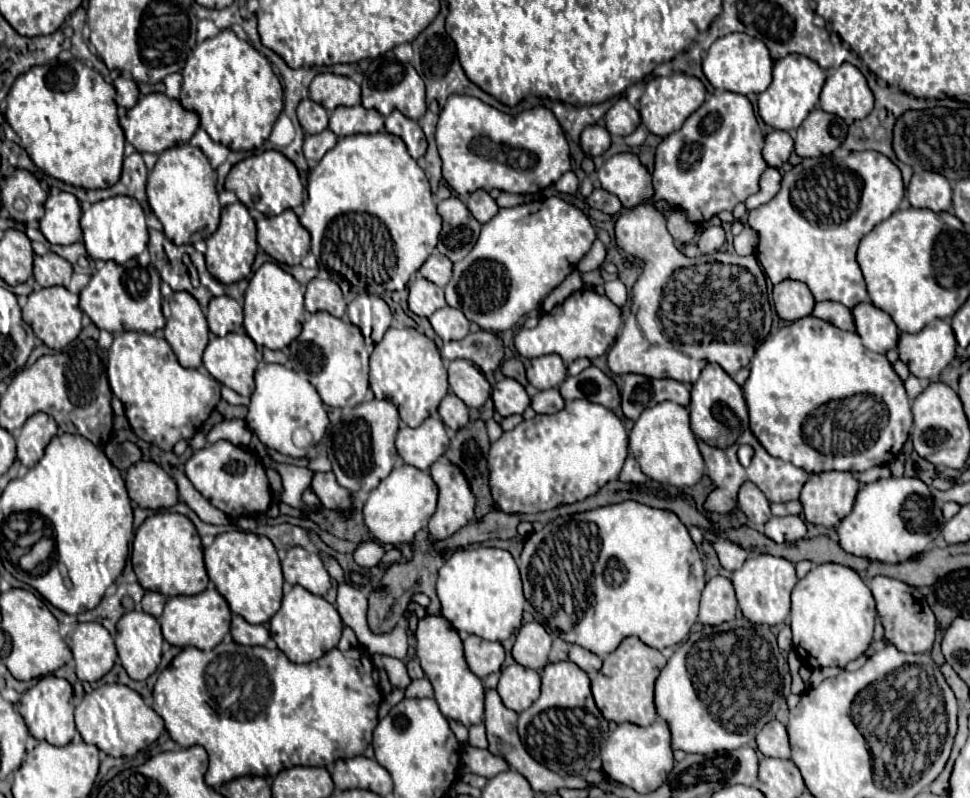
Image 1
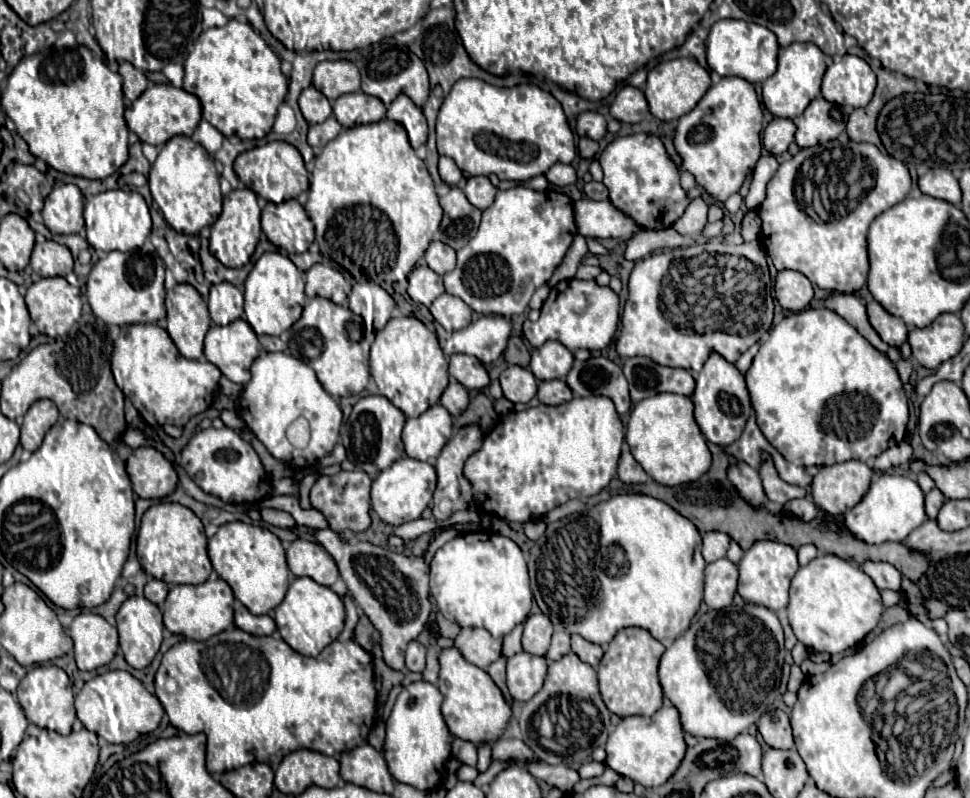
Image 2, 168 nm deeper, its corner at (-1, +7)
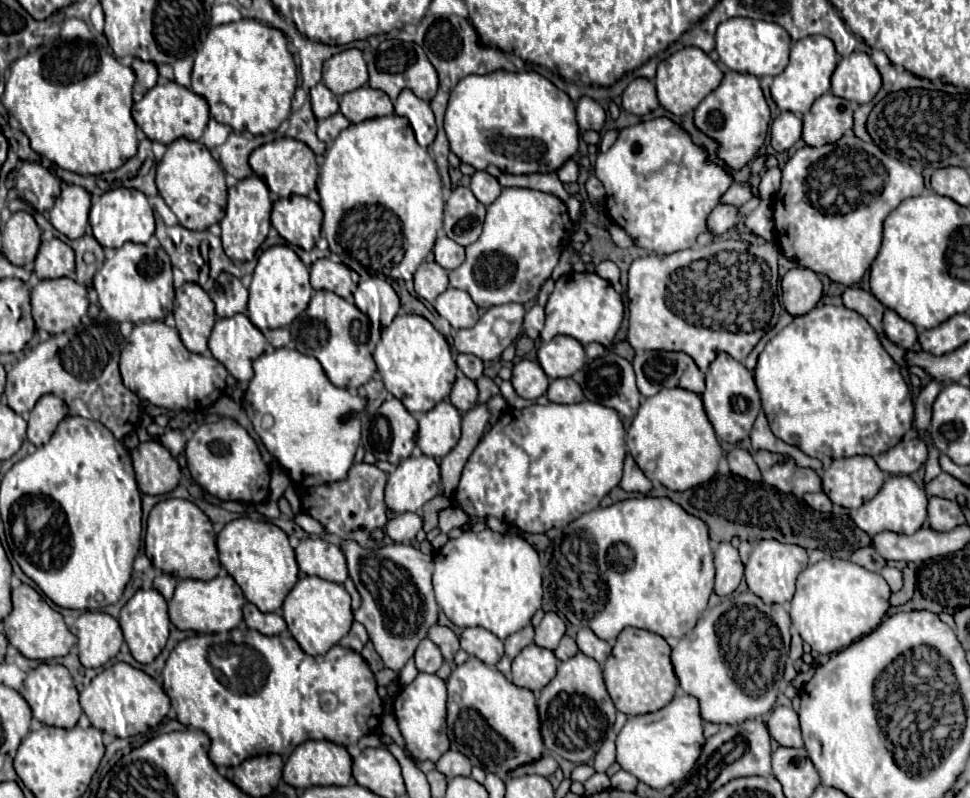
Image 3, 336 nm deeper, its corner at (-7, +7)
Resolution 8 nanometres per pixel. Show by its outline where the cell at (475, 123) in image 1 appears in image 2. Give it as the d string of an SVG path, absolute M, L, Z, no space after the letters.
M476 78L458 80L442 102L442 112L438 114L436 122L436 136L438 154L452 158L456 166L470 176L496 174L500 180L524 182L534 176L546 174L556 162L570 164L576 156L574 136L560 102L550 92L544 92L532 84L522 84L516 88L496 88Z

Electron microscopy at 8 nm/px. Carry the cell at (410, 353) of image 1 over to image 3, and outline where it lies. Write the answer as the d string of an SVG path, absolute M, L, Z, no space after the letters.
M418 314L396 316L390 326L382 329L374 360L386 390L394 394L412 414L428 412L438 402L448 398L458 373L446 338L424 316Z

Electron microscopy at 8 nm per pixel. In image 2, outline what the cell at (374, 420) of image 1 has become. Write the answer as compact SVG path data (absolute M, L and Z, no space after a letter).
M384 396L360 398L352 408L352 412L346 420L346 426L340 430L340 442L346 448L348 462L354 464L356 468L364 470L370 476L376 470L386 470L404 452L404 446L400 440L404 422L406 422L406 416L402 414L402 410L396 408L394 404L390 404L390 400L386 400Z

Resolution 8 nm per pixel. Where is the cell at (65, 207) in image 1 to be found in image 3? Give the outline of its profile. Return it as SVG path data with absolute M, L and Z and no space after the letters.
M64 186L54 208L48 212L48 218L60 234L68 238L80 238L88 226L88 212L90 194L82 186Z

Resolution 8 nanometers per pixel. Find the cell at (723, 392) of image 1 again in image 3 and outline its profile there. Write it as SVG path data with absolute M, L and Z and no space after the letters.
M720 352L706 372L706 390L702 394L702 402L720 440L728 444L744 440L760 412L760 394L754 382L754 374L742 362Z

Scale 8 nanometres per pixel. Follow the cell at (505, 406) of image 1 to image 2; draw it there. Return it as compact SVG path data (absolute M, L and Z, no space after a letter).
M508 366L500 374L500 386L504 396L518 404L518 402L530 402L536 396L536 378L530 370L524 370L520 366Z

